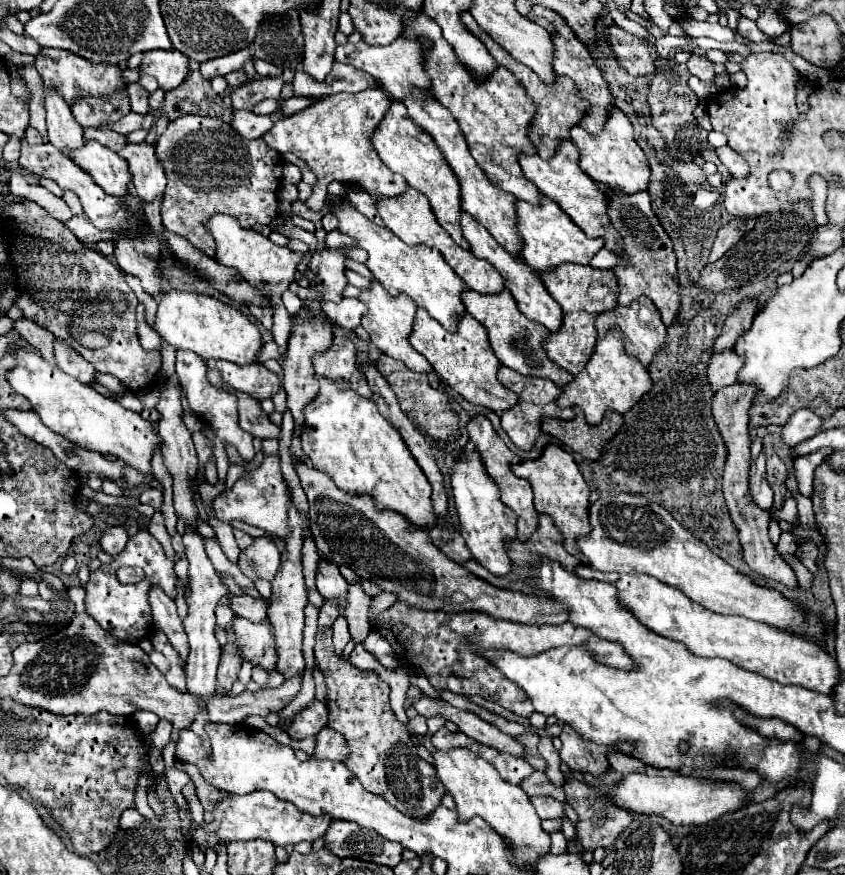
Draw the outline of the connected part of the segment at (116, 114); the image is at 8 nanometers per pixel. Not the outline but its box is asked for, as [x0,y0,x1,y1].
[71,89,129,127]

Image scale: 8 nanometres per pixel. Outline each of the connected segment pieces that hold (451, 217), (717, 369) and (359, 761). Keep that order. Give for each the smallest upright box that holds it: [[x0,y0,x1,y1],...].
[[371,101,469,249],[707,349,741,393],[315,629,445,817]]

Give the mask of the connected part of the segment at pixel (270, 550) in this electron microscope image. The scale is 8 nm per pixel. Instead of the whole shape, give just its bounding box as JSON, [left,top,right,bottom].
[237,537,281,581]

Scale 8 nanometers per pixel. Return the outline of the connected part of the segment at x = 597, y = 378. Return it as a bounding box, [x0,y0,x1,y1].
[557,329,651,425]

